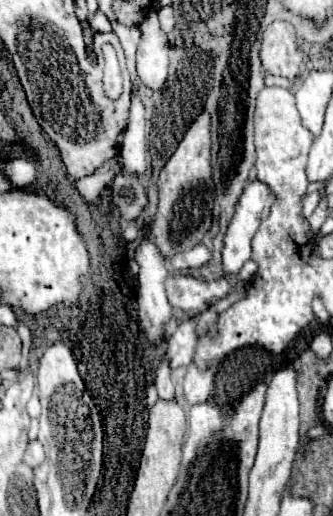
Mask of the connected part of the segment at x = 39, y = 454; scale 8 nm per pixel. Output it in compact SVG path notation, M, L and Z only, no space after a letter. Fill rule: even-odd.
M33 441L31 445L33 445L33 447L29 447L27 453L25 453L25 463L29 463L31 467L37 467L37 465L43 461L43 449L41 449L41 445L37 445L35 441Z

